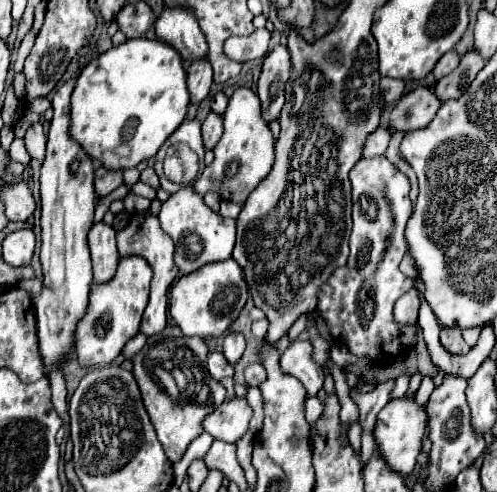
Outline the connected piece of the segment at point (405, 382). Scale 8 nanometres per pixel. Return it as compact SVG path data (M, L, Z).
M403 371L403 373L397 377L397 381L395 381L395 389L393 389L391 397L401 397L401 395L407 393L407 389L409 389L409 377L411 377L409 371Z

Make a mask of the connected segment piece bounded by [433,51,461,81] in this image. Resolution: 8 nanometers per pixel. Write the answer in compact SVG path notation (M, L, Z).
M449 51L449 53L445 53L439 61L437 61L437 65L435 65L435 69L433 69L433 75L435 75L435 81L439 81L441 77L445 77L445 75L449 75L457 65L459 65L459 53L457 51Z

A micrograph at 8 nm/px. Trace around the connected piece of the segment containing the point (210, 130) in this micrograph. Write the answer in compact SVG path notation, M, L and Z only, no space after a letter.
M209 111L209 115L203 121L205 149L213 149L215 143L221 139L221 135L223 135L223 117L217 115L215 111Z

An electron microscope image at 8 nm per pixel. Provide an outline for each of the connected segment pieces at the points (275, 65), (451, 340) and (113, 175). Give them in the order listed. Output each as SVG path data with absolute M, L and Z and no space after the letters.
M275 47L263 59L261 75L257 81L257 95L261 99L263 119L271 121L279 117L285 101L285 83L291 73L291 59L287 47Z
M441 329L441 345L455 355L467 355L469 345L461 337L461 329Z
M97 165L97 169L95 169L95 193L99 197L107 197L121 183L123 183L123 171L111 171L111 169L105 169L103 165Z

